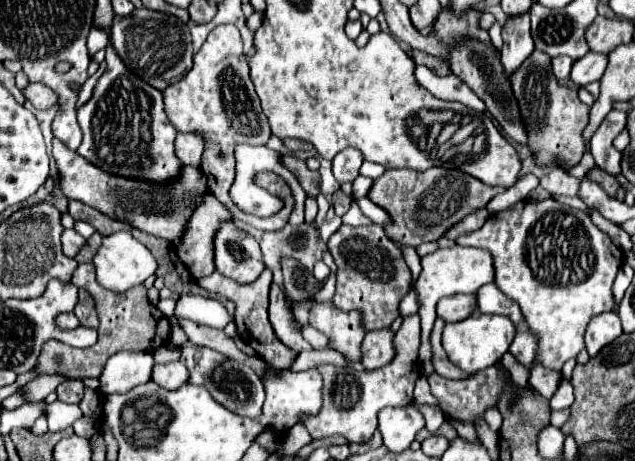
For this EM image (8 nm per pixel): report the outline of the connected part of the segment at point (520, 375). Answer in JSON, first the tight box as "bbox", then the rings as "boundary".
{"bbox":[502,352,530,386],"boundary":[[[506,352],[506,354],[504,354],[504,358],[502,358],[502,366],[508,370],[508,374],[510,374],[512,382],[522,384],[522,386],[526,386],[526,384],[528,384],[530,368],[526,368],[526,366],[518,364],[518,362],[516,362],[516,358],[512,358],[512,354],[510,354],[510,352]]]}

